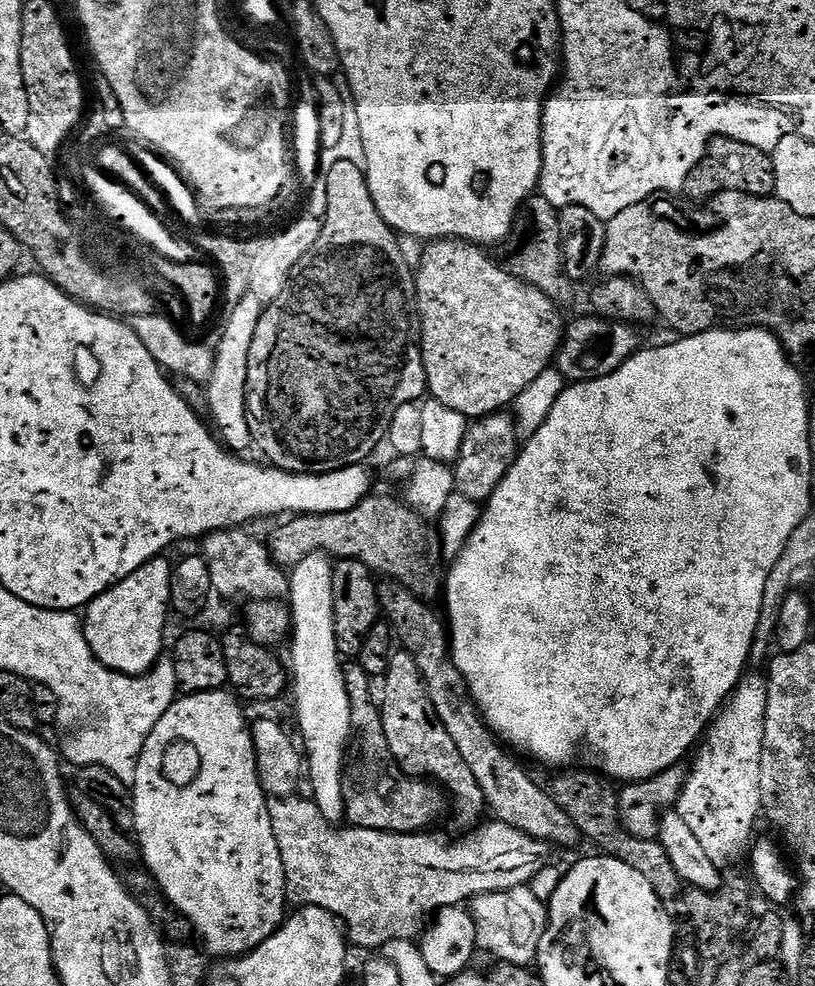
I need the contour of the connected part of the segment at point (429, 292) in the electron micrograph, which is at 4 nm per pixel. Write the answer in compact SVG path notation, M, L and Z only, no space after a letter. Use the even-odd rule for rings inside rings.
M434 240L425 247L416 277L420 305L420 349L431 399L469 418L483 418L512 406L534 378L553 367L566 320L542 290L514 278L487 256L483 247L467 240Z

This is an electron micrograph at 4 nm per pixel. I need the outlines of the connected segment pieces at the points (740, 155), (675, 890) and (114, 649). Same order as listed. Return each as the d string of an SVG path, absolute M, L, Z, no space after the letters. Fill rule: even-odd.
M715 136L704 150L704 156L690 170L682 192L689 201L703 202L711 200L720 192L745 192L751 196L771 196L776 191L774 166L772 157L767 152L754 146L746 146L746 142L731 140L728 136Z
M560 770L553 776L556 777L552 784L547 785L548 792L558 802L558 806L562 806L566 814L570 814L581 833L587 839L589 836L600 847L597 849L603 850L615 860L626 862L626 866L631 866L633 870L638 870L638 874L642 874L642 878L646 878L646 882L654 886L654 894L658 894L661 900L671 902L676 895L676 899L681 895L682 881L659 839L634 838L625 830L618 815L617 789L601 773L595 770Z
M164 558L146 562L87 605L82 616L84 637L98 662L127 676L152 671L164 648L164 627L172 602L172 570L173 565Z

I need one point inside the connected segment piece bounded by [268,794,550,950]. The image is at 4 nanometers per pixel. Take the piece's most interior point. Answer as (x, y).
(381, 886)

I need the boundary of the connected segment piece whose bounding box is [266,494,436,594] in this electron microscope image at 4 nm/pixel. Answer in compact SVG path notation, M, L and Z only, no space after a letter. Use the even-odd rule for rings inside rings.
M369 494L365 500L358 502L345 512L331 512L321 516L293 515L285 519L284 524L272 536L272 541L267 541L267 548L276 564L284 570L295 568L302 558L306 558L312 552L322 552L333 558L345 560L361 560L373 574L380 578L395 578L404 587L413 592L423 593L423 588L432 584L436 576L436 552L432 549L432 536L428 533L425 517L420 516L415 510L408 507L403 499L395 500L392 496L376 496Z

